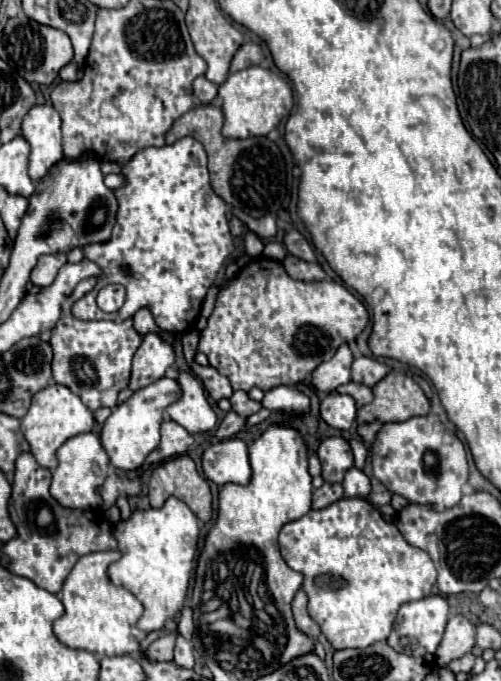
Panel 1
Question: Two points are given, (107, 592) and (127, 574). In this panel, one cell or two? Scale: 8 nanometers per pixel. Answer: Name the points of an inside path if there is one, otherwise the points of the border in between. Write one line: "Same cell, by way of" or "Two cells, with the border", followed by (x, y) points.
Two cells, with the border (117, 549), (121, 556), (117, 562), (108, 566), (108, 578), (112, 584), (121, 585), (128, 592), (134, 594), (139, 601)

